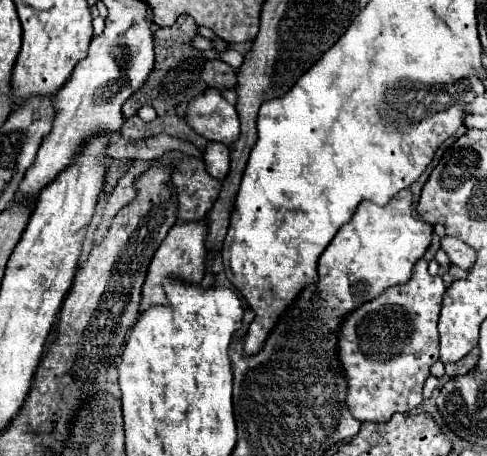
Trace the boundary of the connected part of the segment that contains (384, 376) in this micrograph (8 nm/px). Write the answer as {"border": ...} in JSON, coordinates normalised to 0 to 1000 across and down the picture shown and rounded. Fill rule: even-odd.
{"border":[[[862,568],[850,581],[850,599],[838,621],[797,629],[784,647],[710,691],[698,713],[702,721],[694,721],[694,787],[715,831],[710,893],[719,897],[727,919],[743,928],[793,928],[809,906],[838,906],[867,884],[871,836],[883,827],[887,796],[899,792],[899,695],[912,638],[916,629],[908,621],[908,607],[887,607],[879,599],[879,577]]]}

